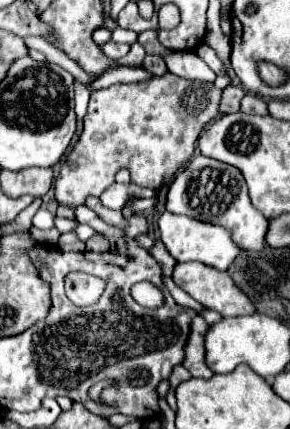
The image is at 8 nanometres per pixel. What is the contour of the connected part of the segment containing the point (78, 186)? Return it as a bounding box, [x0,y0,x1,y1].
[56,72,220,218]

